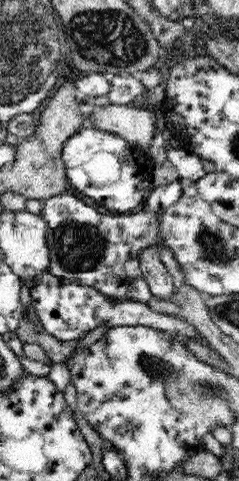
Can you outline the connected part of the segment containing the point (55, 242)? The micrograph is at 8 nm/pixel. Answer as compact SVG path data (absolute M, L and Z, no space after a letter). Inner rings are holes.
M179 179L151 189L144 206L133 214L105 215L97 206L89 206L73 194L56 195L44 201L40 212L46 221L48 233L46 245L50 251L49 274L61 280L75 281L88 286L107 298L125 299L129 279L125 263L157 241L161 213L181 199L183 188ZM123 243L123 245L115 245Z

